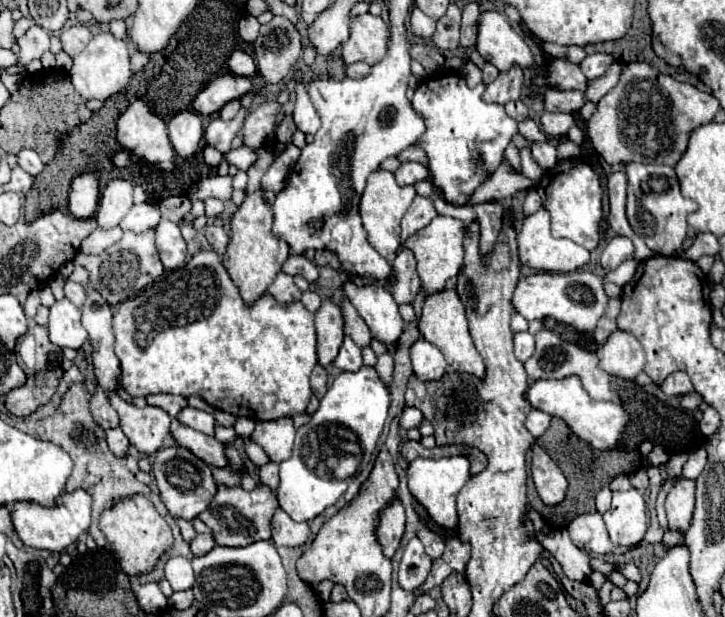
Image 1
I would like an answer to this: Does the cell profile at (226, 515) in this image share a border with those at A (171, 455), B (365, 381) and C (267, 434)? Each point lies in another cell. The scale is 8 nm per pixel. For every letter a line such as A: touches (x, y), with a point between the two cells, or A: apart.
A: touches (209, 504)
B: touches (277, 500)
C: apart

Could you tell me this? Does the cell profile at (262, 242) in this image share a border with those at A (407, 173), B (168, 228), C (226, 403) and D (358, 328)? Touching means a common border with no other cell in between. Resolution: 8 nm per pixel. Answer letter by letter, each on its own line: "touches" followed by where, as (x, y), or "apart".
A: apart
B: apart
C: touches (237, 285)
D: apart

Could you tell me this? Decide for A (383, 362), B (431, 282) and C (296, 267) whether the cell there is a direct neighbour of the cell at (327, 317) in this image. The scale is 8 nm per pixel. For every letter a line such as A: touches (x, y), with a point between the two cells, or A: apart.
A: apart
B: apart
C: apart

